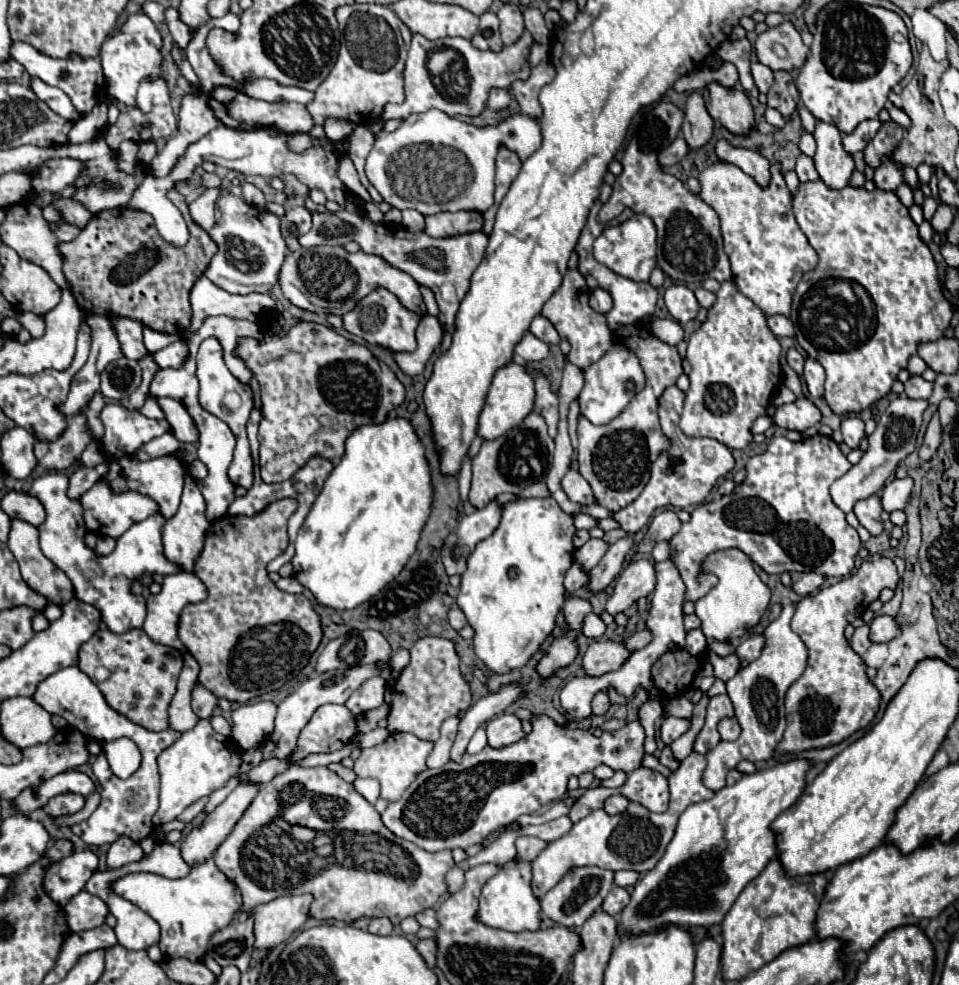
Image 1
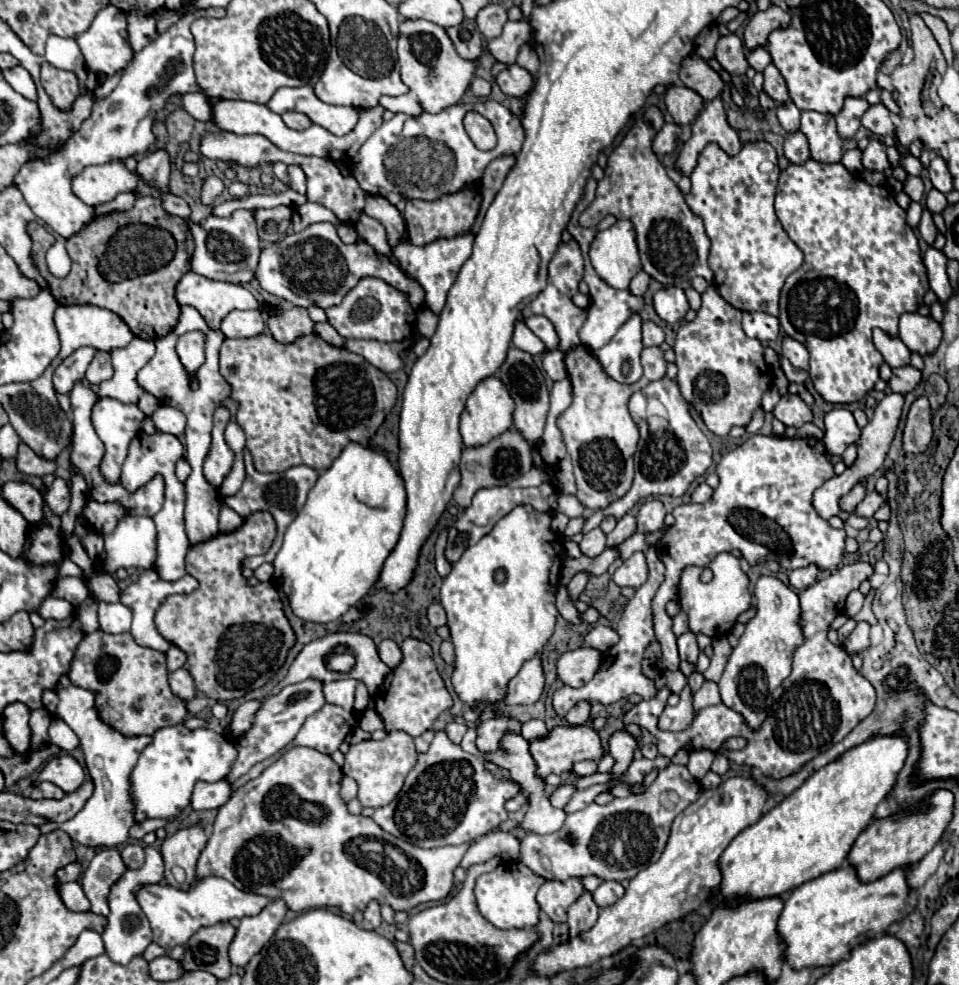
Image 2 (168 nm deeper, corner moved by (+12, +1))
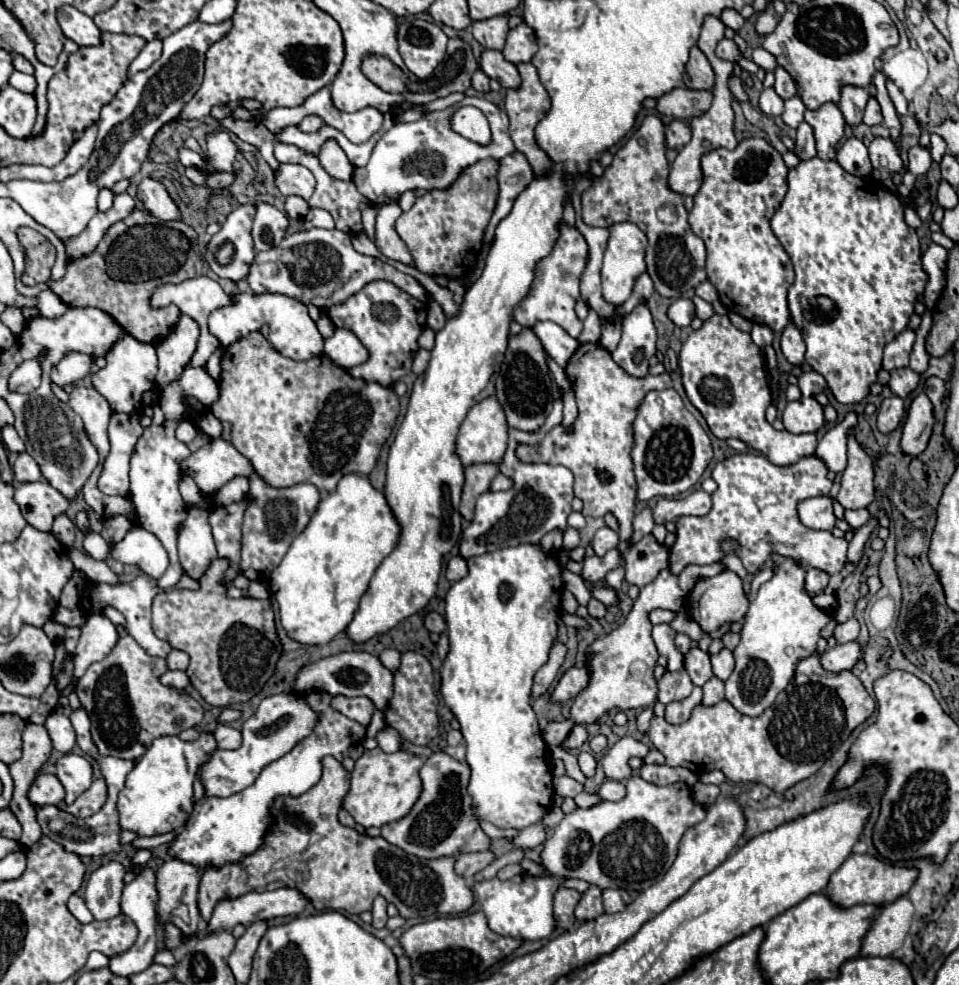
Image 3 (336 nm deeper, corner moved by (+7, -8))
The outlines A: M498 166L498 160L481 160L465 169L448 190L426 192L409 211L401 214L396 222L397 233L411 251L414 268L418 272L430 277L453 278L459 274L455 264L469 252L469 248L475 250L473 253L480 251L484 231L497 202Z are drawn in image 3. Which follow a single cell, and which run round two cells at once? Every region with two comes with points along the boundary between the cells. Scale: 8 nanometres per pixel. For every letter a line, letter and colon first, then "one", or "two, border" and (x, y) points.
A: one

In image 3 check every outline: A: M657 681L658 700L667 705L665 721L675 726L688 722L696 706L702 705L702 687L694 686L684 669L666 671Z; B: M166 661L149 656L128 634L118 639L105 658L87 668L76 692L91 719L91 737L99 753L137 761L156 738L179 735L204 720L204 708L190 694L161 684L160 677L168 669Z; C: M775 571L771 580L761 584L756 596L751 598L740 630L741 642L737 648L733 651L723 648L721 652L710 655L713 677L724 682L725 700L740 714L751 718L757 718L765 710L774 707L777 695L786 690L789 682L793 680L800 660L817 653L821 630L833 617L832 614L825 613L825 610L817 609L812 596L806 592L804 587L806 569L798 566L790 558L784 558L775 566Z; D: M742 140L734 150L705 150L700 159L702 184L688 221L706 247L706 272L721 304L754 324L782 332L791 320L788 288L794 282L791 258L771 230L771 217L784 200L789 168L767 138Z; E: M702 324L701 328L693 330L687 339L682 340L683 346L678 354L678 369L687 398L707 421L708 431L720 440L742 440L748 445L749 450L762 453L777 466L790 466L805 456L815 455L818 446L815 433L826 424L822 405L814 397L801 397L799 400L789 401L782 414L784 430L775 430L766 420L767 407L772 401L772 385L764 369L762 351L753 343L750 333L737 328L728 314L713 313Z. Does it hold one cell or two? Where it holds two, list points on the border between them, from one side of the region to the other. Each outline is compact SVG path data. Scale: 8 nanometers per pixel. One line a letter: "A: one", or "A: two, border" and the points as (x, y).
A: two, border (694, 686), (688, 696), (666, 704)
B: one
C: two, border (733, 651), (733, 669), (725, 682)
D: one
E: two, border (784, 429), (793, 433), (814, 433)

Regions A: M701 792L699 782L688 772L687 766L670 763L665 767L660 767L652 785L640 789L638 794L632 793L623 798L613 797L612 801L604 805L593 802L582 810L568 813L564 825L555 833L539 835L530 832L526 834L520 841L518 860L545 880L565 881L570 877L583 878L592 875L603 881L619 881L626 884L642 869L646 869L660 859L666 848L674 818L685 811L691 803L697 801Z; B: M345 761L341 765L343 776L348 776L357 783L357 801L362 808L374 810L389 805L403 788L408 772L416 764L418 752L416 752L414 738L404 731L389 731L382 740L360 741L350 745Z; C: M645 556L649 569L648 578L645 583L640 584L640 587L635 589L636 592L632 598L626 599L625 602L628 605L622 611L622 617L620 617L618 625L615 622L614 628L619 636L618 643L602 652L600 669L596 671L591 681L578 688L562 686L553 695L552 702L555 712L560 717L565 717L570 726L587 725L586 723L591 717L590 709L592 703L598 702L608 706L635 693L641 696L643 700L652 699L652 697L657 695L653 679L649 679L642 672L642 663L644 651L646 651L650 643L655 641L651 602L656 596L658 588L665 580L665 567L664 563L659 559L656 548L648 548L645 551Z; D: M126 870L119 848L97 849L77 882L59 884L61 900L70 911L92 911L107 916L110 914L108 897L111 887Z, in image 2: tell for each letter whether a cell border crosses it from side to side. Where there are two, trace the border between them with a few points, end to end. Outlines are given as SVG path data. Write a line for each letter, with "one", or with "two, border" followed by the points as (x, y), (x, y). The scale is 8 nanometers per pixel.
A: one
B: one
C: two, border (591, 703), (586, 700), (580, 700), (565, 716)
D: two, border (78, 880), (89, 902), (90, 910)

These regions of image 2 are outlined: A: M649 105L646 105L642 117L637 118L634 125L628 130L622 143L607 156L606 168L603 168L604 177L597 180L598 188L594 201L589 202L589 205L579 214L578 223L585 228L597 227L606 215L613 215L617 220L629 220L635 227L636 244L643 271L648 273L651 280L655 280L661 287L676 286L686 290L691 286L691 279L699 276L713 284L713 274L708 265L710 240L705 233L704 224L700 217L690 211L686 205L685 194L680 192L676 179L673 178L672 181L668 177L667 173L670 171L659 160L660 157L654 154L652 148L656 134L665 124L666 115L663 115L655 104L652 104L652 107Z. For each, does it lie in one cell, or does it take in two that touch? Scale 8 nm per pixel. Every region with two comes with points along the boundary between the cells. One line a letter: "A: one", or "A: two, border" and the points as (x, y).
A: one

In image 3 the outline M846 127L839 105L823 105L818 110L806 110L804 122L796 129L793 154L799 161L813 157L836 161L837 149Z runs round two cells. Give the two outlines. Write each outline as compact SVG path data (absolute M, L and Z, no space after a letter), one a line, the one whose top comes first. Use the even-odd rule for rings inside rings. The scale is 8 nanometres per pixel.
M823 105L818 110L806 110L804 122L807 122L816 140L816 157L825 161L836 161L837 149L846 127L839 105Z
M803 122L796 129L797 137L795 138L795 150L793 150L793 154L799 158L799 161L809 160L813 157L816 157L816 140L815 135L813 135L813 129L811 126L807 124L807 122Z

